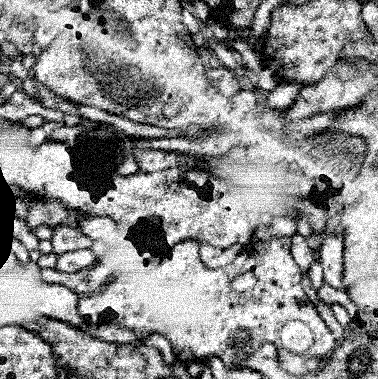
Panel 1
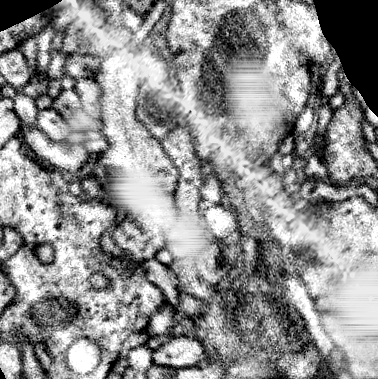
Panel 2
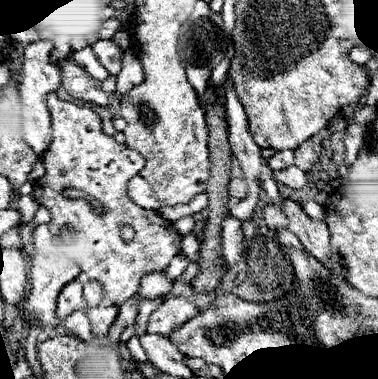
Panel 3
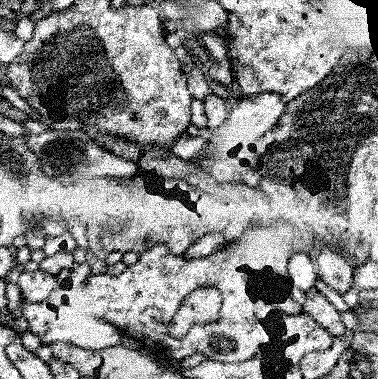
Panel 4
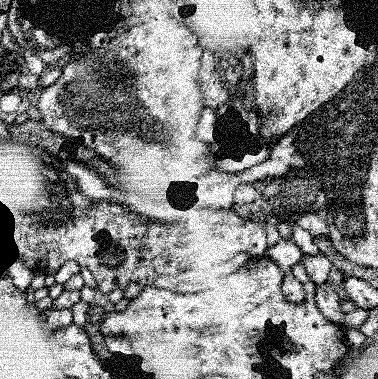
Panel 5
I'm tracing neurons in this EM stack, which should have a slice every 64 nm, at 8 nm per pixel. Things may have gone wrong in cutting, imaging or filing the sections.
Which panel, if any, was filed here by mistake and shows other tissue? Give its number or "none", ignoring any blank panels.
none

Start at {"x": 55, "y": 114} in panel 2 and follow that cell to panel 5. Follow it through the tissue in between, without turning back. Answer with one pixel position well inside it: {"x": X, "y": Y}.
{"x": 68, "y": 299}

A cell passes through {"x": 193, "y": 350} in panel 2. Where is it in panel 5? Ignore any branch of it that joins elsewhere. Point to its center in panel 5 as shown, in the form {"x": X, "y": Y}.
{"x": 361, "y": 293}

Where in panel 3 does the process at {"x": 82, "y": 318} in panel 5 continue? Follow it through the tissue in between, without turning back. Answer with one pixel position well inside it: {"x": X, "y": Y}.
{"x": 77, "y": 85}

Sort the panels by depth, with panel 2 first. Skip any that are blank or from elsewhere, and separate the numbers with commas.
2, 1, 3, 4, 5

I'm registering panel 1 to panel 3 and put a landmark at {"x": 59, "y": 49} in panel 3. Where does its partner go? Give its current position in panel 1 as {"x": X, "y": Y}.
{"x": 46, "y": 282}

